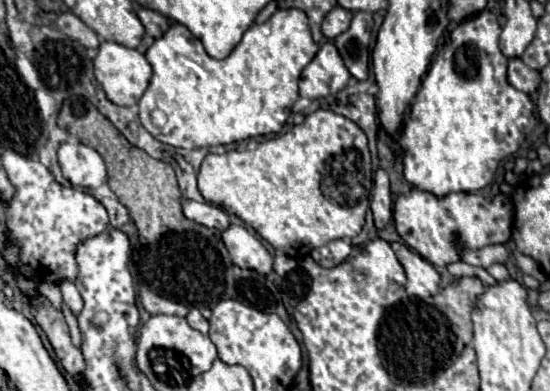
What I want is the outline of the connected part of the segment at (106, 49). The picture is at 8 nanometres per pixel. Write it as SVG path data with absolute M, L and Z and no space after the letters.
M102 41L98 47L98 55L94 57L94 75L96 81L102 85L106 97L116 105L134 105L142 97L142 93L148 87L148 81L152 77L152 67L146 61L142 53L136 49L128 49L124 45L118 45L114 41Z

